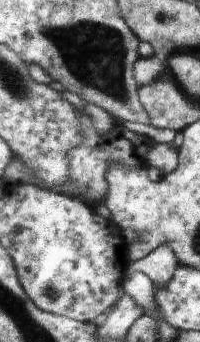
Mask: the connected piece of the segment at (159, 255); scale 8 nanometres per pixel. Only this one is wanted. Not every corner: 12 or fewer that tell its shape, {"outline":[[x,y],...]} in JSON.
{"outline":[[159,245],[130,263],[119,285],[145,272],[155,288],[171,279],[178,259],[171,246]]}

